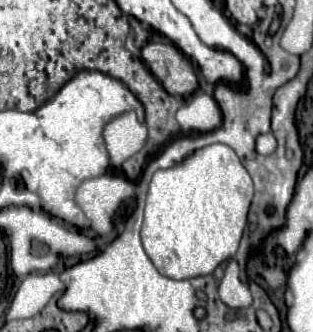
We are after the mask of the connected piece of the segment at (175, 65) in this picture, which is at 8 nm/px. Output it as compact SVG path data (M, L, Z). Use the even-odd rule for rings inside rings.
M146 43L142 61L170 95L188 95L198 87L198 75L190 59L172 43Z

